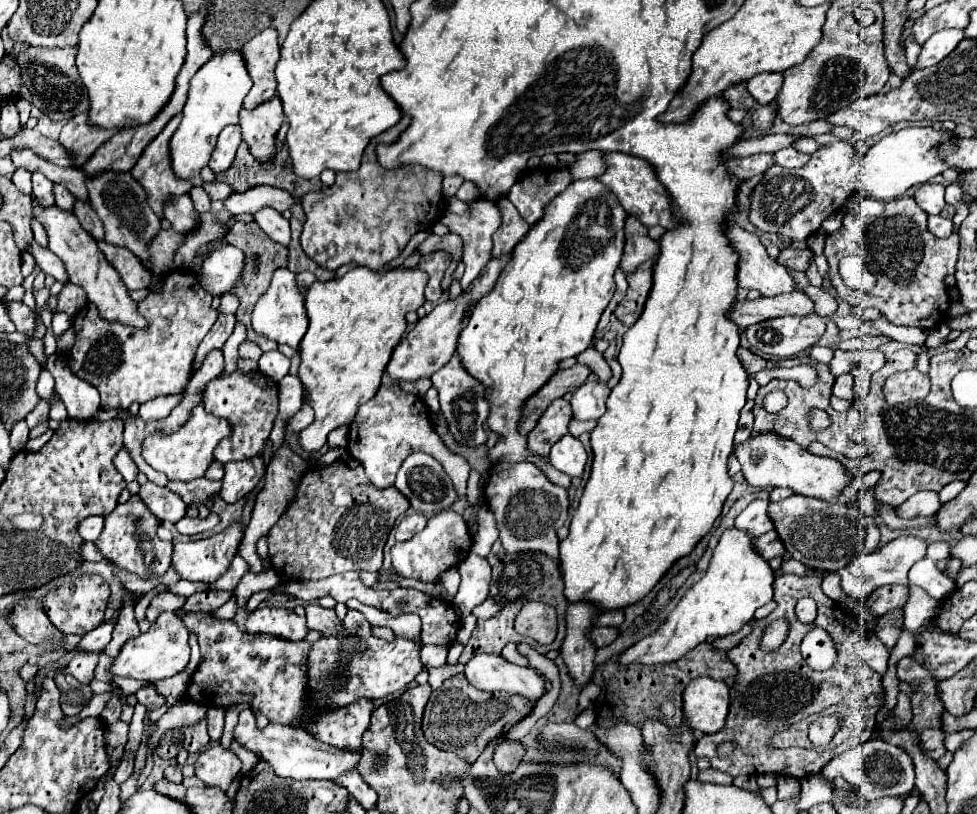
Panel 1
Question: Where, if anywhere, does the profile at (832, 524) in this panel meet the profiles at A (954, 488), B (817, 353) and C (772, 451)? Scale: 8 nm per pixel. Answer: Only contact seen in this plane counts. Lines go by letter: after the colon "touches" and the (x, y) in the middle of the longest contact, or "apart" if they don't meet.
A: apart
B: apart
C: touches (814, 498)

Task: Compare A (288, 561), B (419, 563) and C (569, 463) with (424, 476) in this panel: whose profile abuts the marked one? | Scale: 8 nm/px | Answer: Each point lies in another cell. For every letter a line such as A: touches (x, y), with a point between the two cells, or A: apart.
A: touches (404, 495)
B: touches (439, 511)
C: apart

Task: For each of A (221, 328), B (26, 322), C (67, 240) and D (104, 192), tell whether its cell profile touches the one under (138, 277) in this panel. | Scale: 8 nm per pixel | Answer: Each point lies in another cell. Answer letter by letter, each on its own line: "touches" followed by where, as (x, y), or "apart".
A: apart
B: apart
C: touches (111, 266)
D: touches (131, 252)

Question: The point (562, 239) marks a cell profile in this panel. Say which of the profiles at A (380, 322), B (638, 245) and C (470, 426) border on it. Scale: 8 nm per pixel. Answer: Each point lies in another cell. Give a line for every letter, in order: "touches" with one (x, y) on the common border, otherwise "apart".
A: apart
B: touches (624, 240)
C: touches (478, 383)

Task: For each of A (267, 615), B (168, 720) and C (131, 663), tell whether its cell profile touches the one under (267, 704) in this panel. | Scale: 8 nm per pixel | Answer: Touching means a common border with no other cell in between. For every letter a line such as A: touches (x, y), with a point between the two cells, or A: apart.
A: touches (274, 637)
B: touches (196, 701)
C: touches (182, 621)

